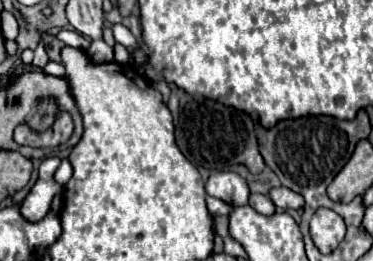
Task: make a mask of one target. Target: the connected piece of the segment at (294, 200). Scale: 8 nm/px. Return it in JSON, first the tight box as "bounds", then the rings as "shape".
{"bounds":[270,187,304,211],"shape":[[[288,187],[272,189],[272,191],[270,191],[270,199],[274,201],[274,205],[276,205],[280,211],[286,211],[286,209],[302,209],[302,207],[304,207],[302,195],[298,195],[296,191],[290,191]]]}

